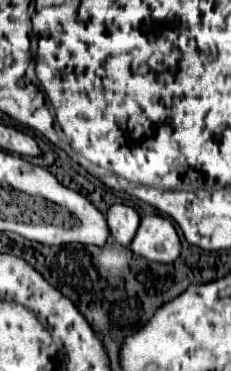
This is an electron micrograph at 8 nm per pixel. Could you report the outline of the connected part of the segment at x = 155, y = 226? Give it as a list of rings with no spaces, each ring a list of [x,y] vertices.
[[[145,215],[137,229],[137,237],[131,241],[131,251],[157,263],[173,263],[181,253],[181,243],[175,227],[161,215]]]

